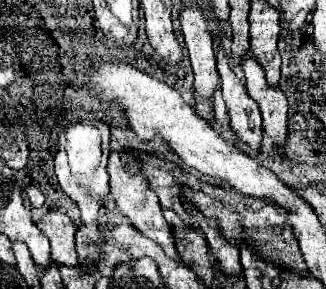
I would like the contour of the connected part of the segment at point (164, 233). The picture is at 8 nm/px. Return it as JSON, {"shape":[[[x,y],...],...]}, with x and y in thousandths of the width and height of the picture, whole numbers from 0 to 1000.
{"shape":[[[344,526],[337,554],[331,554],[331,609],[337,609],[337,671],[356,692],[368,734],[380,734],[380,747],[393,747],[405,761],[405,775],[417,775],[417,789],[454,817],[460,830],[479,830],[479,844],[497,851],[497,865],[540,907],[552,907],[552,886],[534,858],[534,817],[521,782],[509,775],[503,747],[497,747],[497,720],[485,706],[485,678],[479,664],[466,664],[454,623],[442,623],[442,609],[429,602],[399,602],[374,561],[374,533],[368,526]]]}

